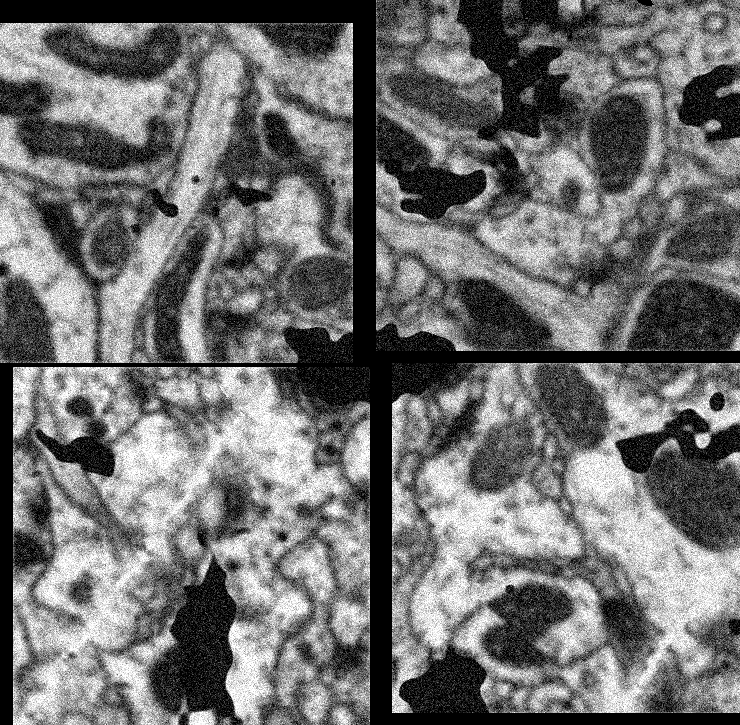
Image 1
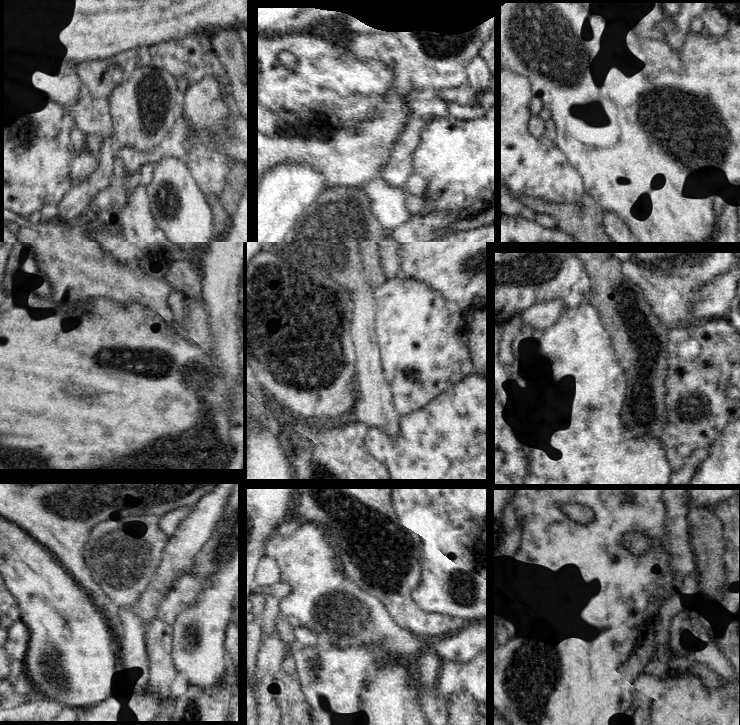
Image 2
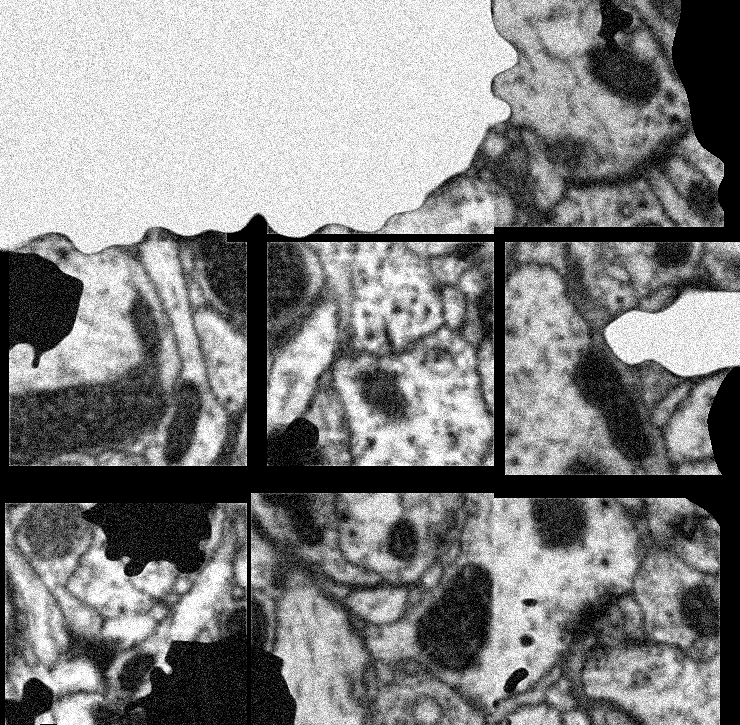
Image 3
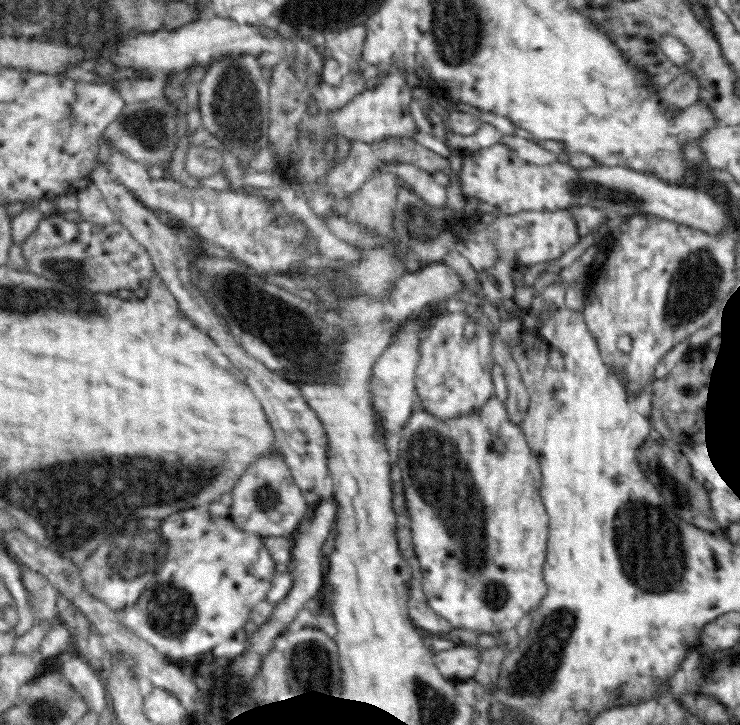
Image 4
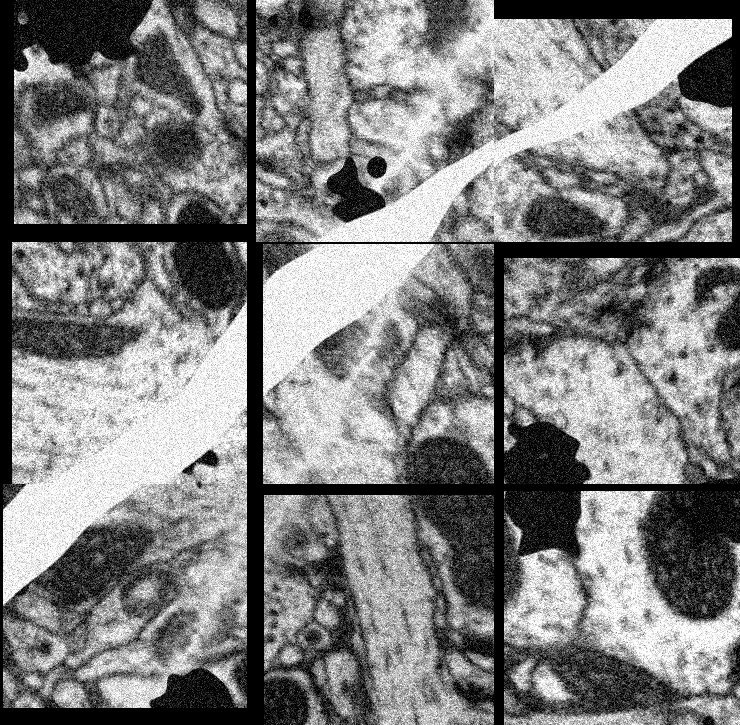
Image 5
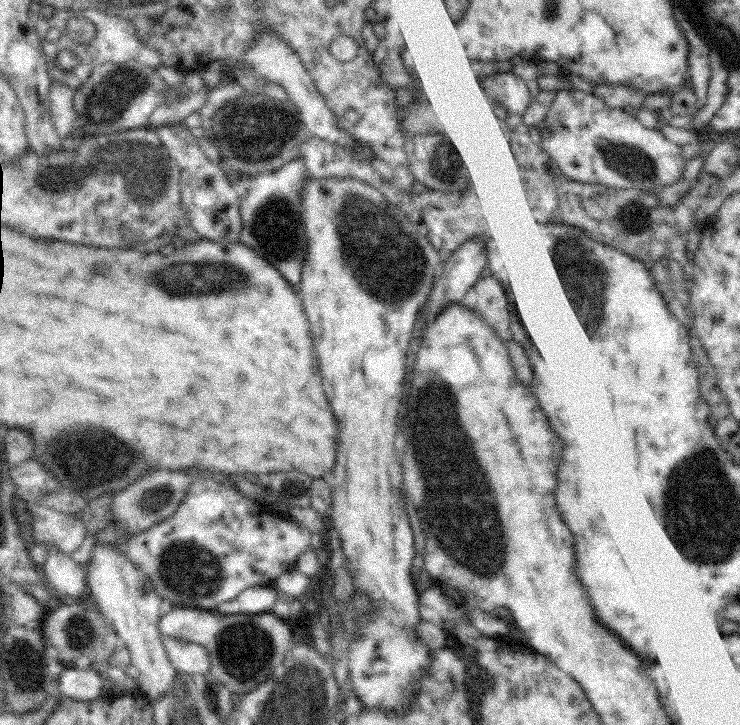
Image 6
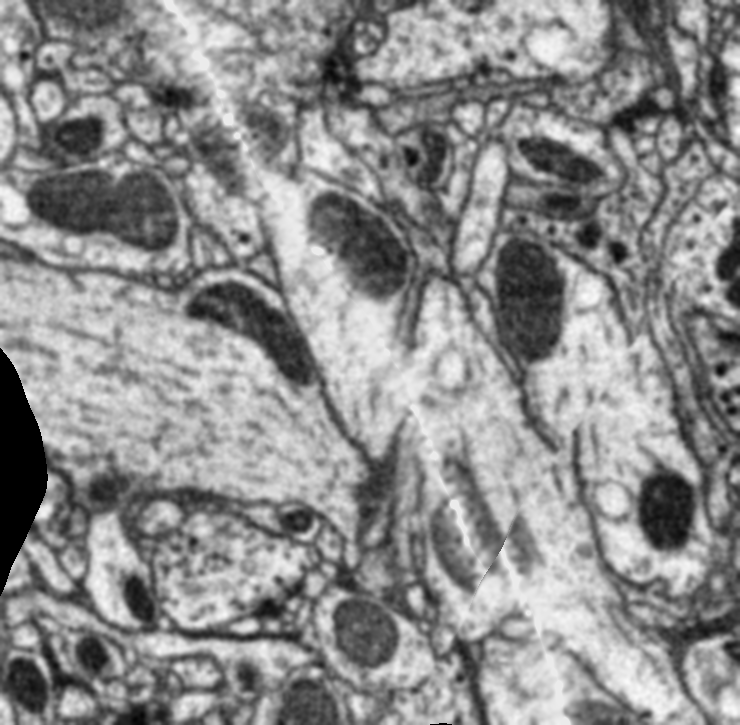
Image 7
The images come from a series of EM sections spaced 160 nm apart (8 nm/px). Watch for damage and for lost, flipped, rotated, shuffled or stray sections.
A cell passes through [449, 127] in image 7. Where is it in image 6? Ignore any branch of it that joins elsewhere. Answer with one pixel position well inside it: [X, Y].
[535, 189]

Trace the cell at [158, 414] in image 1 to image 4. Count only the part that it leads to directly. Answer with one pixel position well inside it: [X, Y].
[474, 492]

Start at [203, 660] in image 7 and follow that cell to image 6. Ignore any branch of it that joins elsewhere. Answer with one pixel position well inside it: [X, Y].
[193, 658]

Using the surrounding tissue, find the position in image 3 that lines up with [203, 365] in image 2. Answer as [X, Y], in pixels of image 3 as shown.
[143, 303]

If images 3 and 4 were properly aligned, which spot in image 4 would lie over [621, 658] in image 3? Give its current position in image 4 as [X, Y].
[729, 681]

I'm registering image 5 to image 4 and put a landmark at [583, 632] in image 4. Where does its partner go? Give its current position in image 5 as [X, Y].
[620, 652]

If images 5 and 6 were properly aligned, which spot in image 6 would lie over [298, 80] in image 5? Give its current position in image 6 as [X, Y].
[392, 58]

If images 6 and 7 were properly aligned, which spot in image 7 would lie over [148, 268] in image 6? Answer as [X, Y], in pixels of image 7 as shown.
[153, 292]

